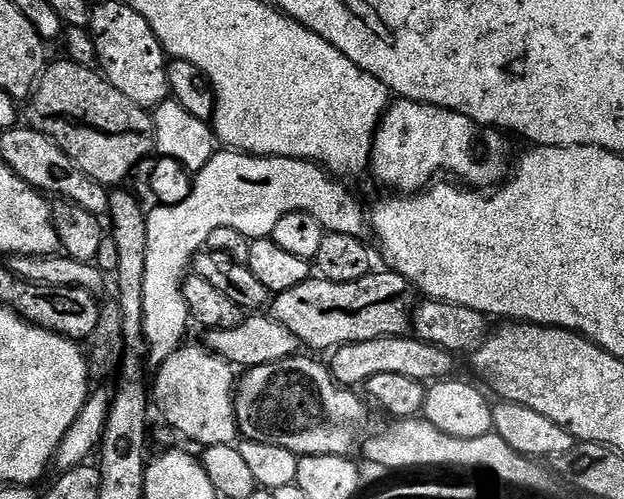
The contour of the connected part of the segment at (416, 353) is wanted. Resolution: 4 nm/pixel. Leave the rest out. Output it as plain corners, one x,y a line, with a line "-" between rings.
398,336
396,338
380,338
379,340
363,340
349,342
332,351
331,373
340,386
346,388
364,387
371,376
383,376
392,372
399,376
411,376
411,380
428,383
430,380
445,380
453,370
454,355
449,351
420,342
415,336

